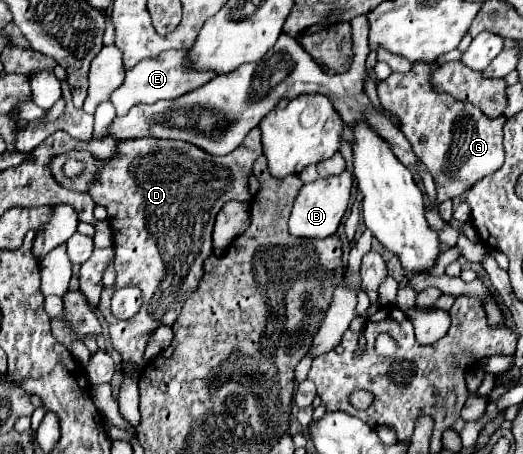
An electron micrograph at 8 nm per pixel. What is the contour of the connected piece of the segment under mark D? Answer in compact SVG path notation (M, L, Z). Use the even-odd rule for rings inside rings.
M253 128L243 144L227 156L211 156L181 140L135 138L119 142L115 156L107 162L101 162L87 150L51 158L49 170L63 188L89 192L95 204L107 208L117 268L113 288L139 286L143 292L141 312L131 320L119 320L109 312L113 288L101 292L99 312L107 320L113 348L121 354L121 360L131 360L143 368L143 350L151 330L163 324L175 324L183 302L195 292L195 286L199 286L203 264L213 252L211 234L217 212L229 200L251 200L249 174L259 156L261 130ZM69 158L77 158L85 164L85 172L75 180L69 180L61 170Z

